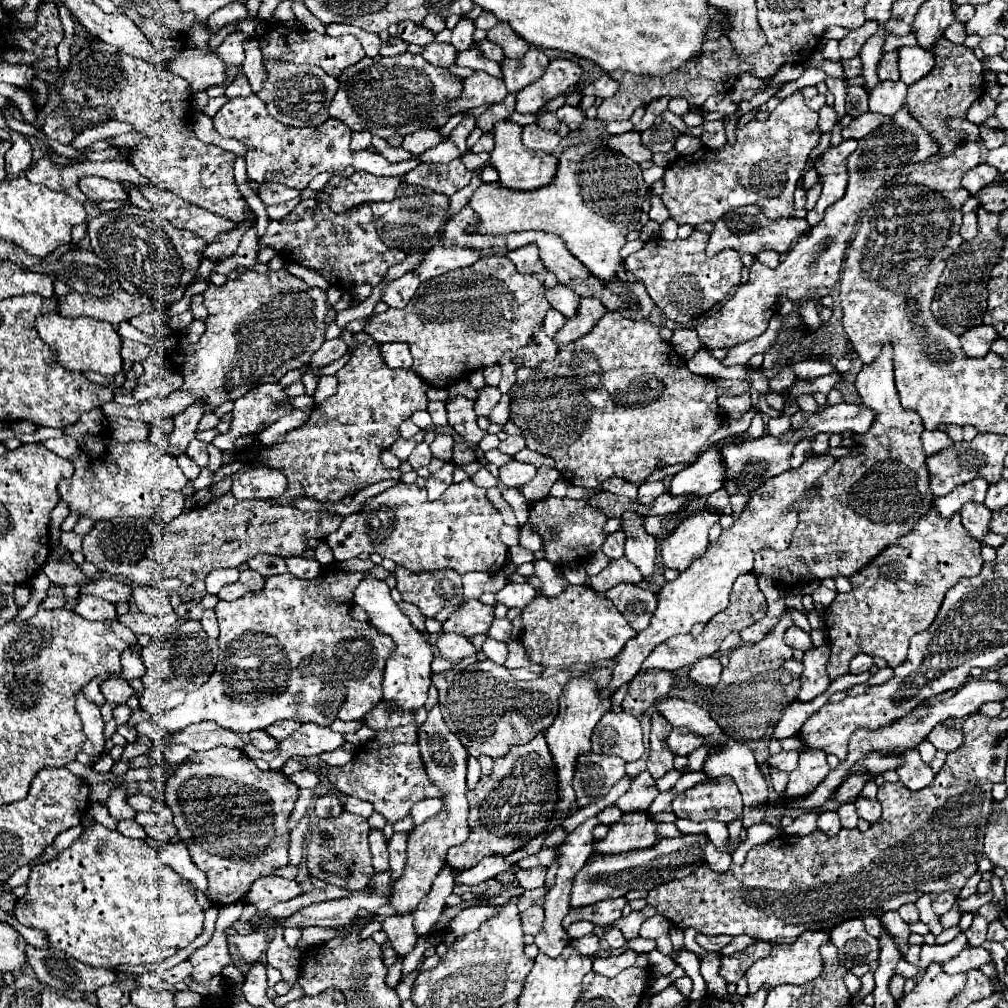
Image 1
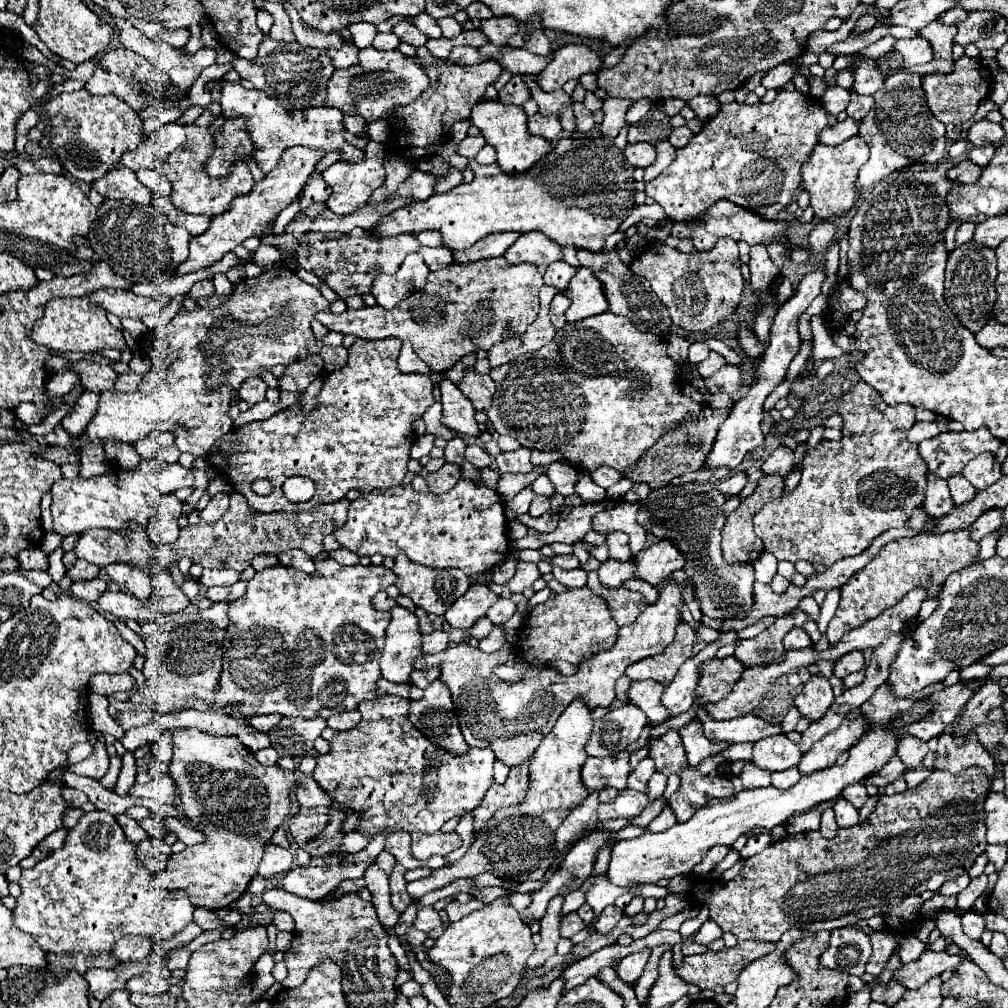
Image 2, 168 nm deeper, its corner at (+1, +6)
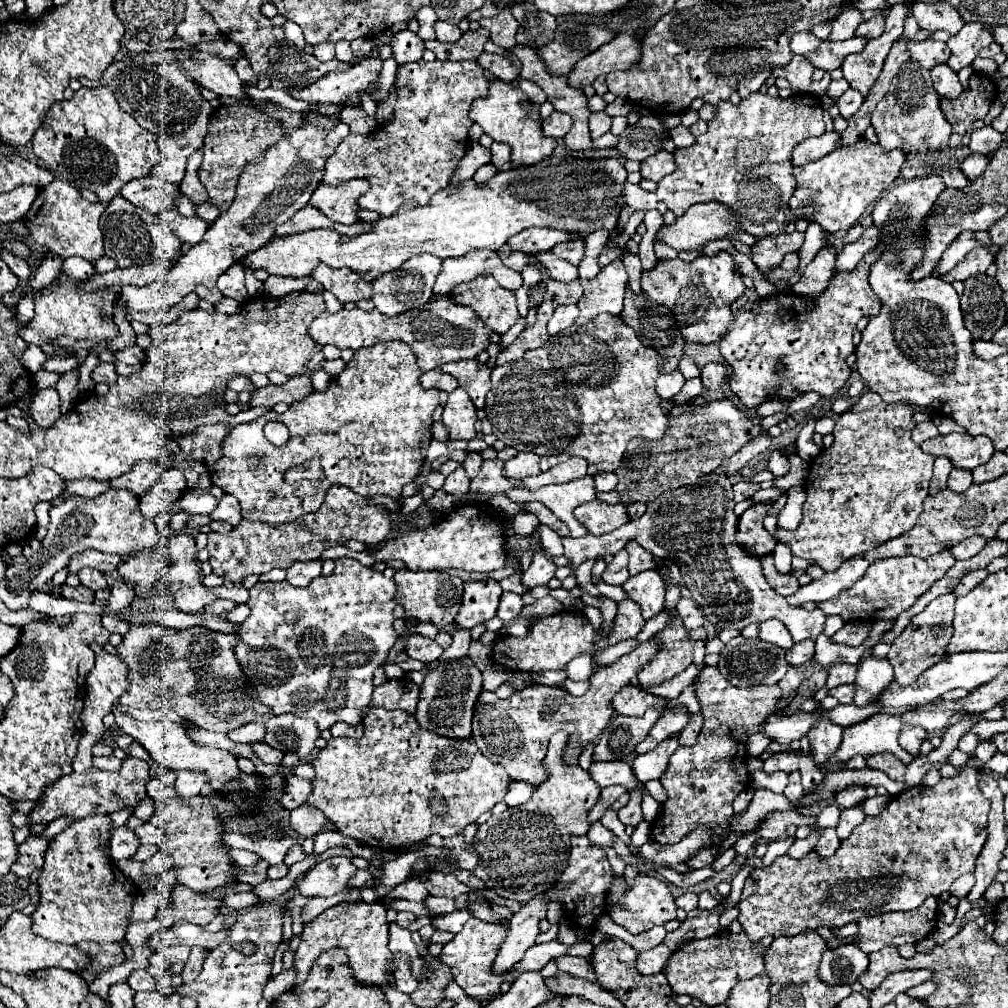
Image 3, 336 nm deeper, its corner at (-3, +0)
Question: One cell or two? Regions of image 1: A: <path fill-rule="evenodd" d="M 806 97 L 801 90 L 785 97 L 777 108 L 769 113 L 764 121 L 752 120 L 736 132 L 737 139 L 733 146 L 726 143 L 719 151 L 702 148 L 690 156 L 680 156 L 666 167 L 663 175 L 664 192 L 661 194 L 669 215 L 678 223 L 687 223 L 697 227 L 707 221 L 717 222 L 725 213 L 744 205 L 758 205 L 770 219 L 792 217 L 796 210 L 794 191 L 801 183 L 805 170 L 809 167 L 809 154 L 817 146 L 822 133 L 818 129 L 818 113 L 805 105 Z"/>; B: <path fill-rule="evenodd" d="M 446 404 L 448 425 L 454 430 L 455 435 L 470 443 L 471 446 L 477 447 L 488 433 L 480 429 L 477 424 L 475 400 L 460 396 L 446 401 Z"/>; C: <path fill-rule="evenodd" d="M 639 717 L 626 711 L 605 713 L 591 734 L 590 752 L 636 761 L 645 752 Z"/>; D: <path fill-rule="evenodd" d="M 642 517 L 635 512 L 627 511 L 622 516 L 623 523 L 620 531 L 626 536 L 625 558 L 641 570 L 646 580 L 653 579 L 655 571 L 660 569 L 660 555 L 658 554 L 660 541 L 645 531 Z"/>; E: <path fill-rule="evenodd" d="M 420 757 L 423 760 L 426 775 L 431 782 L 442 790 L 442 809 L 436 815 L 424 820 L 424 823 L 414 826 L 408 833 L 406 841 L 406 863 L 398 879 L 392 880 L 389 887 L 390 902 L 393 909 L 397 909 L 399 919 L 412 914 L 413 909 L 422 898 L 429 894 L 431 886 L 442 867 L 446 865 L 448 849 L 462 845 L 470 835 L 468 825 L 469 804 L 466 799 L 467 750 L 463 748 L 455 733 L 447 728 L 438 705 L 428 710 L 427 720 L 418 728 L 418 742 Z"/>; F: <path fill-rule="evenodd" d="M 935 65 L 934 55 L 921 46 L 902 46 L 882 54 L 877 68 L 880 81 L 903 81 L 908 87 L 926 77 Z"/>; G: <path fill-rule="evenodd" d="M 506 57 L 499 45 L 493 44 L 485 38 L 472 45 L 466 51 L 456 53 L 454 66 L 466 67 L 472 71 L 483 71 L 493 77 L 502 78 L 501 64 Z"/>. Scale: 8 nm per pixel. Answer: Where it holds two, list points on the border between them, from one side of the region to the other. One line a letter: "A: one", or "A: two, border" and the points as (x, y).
A: one
B: one
C: one
D: one
E: one
F: two, border (899, 49), (897, 70), (900, 79)
G: two, border (477, 44), (476, 46), (487, 58), (500, 64)

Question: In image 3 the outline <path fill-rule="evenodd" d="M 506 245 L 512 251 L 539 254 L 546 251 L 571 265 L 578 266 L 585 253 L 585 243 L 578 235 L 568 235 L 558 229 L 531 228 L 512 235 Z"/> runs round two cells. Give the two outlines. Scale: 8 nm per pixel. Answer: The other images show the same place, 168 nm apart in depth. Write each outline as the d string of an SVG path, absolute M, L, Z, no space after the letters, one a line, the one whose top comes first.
M531 228L512 235L506 241L506 245L512 251L539 254L549 251L550 248L558 243L579 238L580 236L578 235L568 235L567 232L559 232L558 229Z
M581 237L576 240L563 241L550 248L549 252L571 265L578 266L585 253L585 243Z

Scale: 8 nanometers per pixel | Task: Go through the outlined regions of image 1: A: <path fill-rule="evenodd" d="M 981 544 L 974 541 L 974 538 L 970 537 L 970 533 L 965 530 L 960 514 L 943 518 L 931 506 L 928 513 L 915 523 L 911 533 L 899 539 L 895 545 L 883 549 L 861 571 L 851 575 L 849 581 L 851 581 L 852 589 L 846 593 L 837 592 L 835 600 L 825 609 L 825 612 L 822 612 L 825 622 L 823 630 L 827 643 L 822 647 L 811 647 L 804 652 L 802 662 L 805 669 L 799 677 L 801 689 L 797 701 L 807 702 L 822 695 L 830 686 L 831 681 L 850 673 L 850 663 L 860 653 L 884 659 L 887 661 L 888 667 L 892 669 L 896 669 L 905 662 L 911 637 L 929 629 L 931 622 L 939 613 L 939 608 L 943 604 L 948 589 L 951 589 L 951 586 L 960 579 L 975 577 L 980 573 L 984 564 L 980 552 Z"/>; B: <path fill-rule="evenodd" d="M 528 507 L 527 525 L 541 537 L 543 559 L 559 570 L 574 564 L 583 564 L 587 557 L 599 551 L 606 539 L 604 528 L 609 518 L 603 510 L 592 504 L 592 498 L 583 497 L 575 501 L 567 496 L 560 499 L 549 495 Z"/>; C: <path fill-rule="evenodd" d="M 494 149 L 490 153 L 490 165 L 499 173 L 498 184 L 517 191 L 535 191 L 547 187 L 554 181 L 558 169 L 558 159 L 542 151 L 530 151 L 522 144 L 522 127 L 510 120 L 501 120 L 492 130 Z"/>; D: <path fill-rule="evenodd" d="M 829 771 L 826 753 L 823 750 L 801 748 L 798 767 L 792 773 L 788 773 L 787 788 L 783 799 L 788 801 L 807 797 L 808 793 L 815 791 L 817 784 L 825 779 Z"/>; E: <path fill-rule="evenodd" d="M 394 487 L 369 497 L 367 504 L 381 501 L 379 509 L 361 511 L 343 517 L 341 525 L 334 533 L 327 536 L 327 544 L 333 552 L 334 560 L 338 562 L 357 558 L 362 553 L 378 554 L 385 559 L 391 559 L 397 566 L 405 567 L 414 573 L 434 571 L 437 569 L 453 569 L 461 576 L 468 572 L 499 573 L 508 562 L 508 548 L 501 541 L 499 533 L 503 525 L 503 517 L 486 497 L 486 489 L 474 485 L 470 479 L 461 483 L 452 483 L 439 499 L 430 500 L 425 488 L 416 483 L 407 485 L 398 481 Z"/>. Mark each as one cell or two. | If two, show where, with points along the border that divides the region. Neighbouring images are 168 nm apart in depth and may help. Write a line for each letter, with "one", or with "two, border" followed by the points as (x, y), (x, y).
A: two, border (827, 642), (829, 655), (825, 668), (831, 680)
B: one
C: one
D: one
E: one

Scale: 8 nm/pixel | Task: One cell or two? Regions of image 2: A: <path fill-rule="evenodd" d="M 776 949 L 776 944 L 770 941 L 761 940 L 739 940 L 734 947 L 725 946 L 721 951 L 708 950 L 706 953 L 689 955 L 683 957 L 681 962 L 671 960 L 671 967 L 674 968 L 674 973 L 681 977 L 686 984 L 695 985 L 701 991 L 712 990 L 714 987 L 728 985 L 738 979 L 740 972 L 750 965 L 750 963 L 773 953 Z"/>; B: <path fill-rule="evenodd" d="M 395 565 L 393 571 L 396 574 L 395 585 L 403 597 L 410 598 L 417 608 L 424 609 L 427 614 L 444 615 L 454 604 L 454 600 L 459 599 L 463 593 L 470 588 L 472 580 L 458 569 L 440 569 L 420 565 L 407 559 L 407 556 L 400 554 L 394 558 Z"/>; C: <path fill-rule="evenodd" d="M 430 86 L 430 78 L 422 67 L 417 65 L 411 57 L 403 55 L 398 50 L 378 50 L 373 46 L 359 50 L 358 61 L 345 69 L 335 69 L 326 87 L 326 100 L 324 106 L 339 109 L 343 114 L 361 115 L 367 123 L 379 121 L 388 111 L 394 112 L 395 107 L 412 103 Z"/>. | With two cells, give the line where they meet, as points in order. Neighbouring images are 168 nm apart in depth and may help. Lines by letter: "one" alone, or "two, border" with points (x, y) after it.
A: one
B: one
C: one

